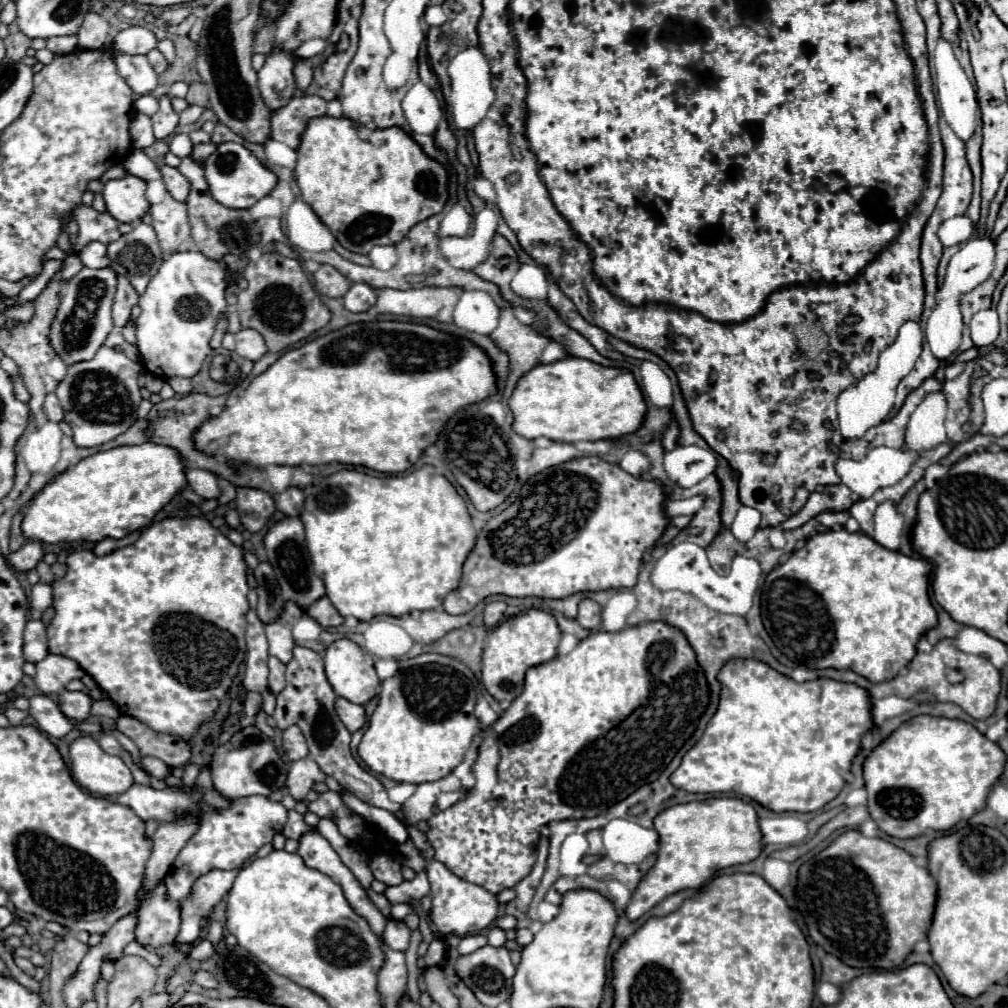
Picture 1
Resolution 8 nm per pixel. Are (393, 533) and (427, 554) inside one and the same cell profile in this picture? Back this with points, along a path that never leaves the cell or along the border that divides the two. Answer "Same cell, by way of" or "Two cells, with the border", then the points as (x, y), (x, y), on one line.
Same cell, by way of (411, 543)

